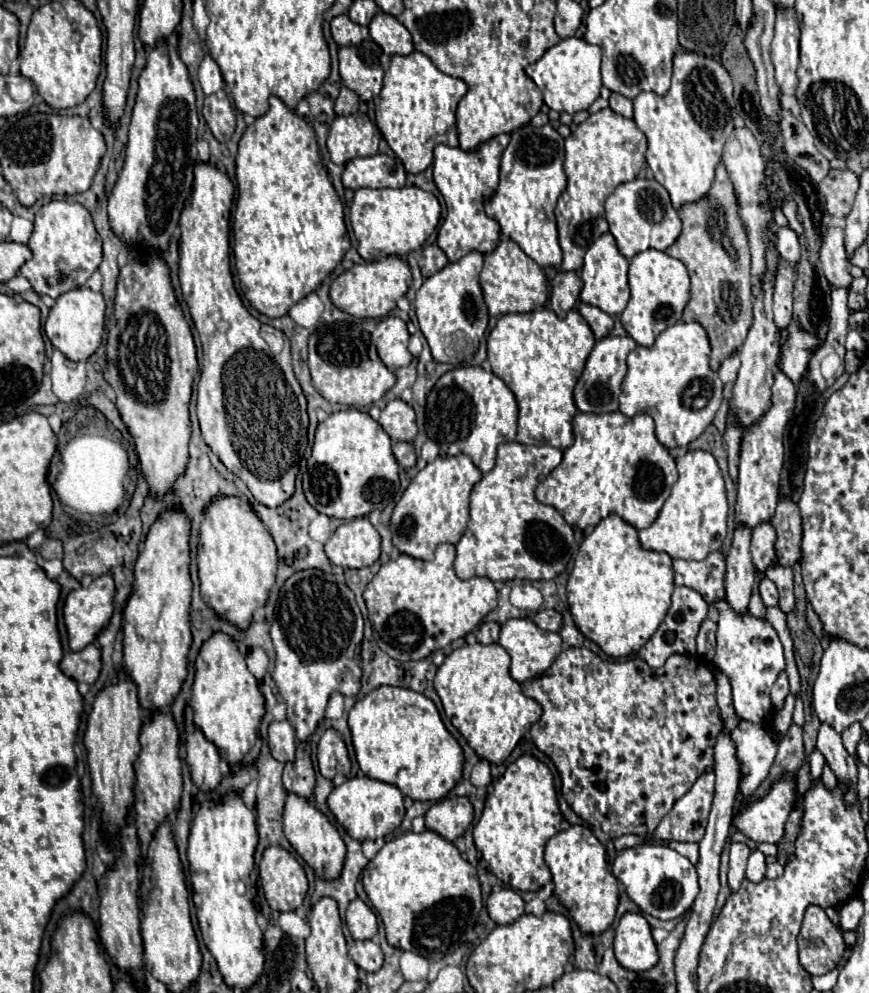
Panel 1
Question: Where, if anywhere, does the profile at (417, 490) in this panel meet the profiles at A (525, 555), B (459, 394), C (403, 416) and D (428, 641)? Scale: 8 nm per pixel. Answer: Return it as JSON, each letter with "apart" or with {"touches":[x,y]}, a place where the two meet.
{"A":{"touches":[469,509]},"B":{"touches":[467,456]},"C":"apart","D":{"touches":[433,552]}}

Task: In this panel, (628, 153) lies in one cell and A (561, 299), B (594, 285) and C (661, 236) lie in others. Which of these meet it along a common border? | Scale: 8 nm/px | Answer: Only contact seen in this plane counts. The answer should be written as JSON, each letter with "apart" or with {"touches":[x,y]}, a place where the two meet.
{"A":{"touches":[568,270]},"B":{"touches":[588,248]},"C":{"touches":[608,196]}}

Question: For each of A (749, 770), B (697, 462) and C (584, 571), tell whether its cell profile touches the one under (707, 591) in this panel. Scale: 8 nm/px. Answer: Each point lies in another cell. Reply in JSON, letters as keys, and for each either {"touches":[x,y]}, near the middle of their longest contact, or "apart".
{"A":"apart","B":{"touches":[695,559]},"C":{"touches":[674,572]}}

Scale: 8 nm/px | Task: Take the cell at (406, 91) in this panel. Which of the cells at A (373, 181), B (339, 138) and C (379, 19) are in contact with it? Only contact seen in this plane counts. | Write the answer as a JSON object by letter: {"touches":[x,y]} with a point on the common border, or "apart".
{"A":{"touches":[402,163]},"B":{"touches":[379,130]},"C":{"touches":[402,54]}}

